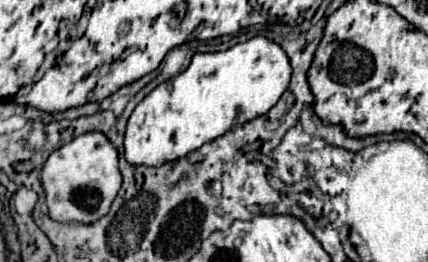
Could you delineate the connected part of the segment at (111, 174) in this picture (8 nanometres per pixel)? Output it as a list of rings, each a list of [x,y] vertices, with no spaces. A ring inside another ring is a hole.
[[[87,132],[69,144],[51,152],[41,170],[41,184],[49,216],[57,222],[91,224],[109,212],[121,188],[121,172],[117,166],[117,150],[103,132]]]

